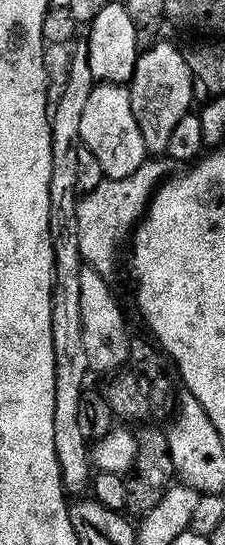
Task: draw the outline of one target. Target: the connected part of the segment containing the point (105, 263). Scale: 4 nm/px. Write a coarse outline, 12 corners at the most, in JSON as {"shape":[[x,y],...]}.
{"shape":[[157,162],[77,205],[82,261],[113,278],[163,183]]}

